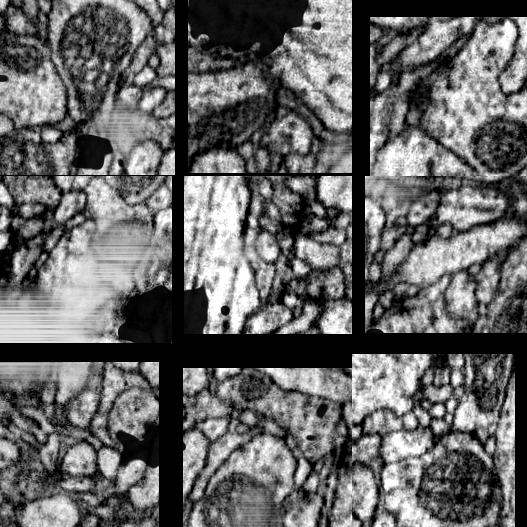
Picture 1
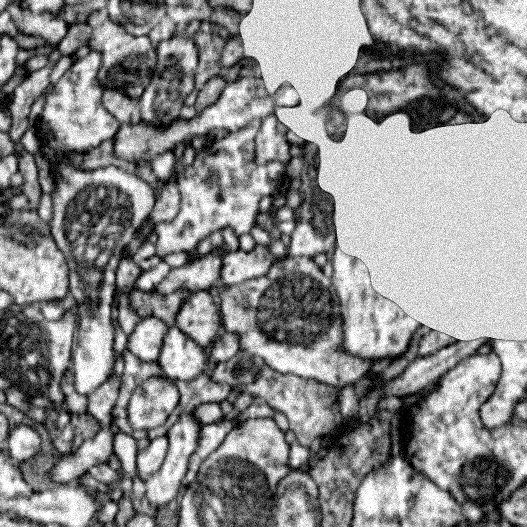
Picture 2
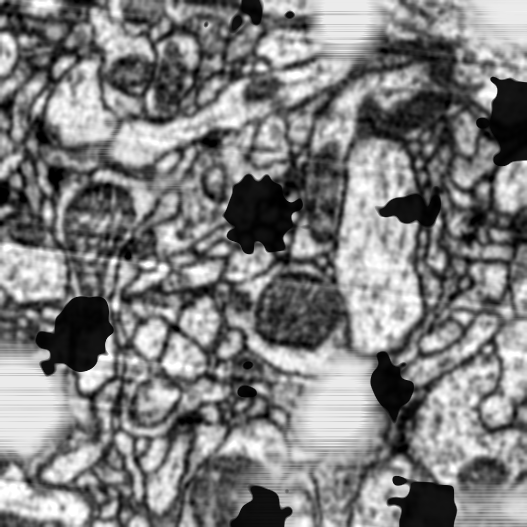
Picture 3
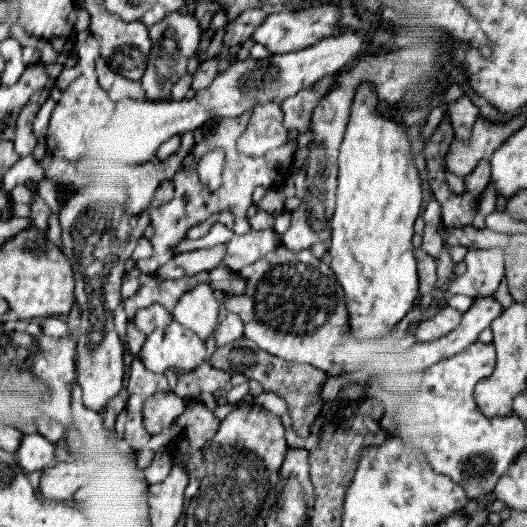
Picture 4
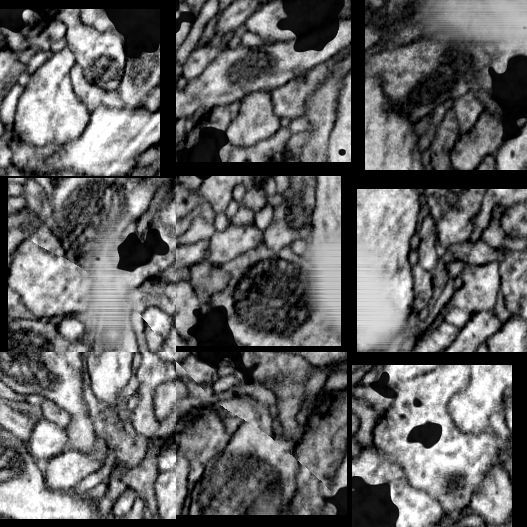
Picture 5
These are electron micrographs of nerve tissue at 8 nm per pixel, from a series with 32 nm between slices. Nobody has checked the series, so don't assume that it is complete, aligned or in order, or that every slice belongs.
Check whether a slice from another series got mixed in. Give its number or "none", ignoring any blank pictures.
none

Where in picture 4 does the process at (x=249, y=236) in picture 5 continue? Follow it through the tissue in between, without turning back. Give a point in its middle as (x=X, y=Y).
(x=241, y=250)

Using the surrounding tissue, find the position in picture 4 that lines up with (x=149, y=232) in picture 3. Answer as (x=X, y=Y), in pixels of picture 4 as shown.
(x=145, y=219)

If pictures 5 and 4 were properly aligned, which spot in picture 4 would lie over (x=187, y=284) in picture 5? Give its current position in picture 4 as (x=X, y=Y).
(x=207, y=287)

